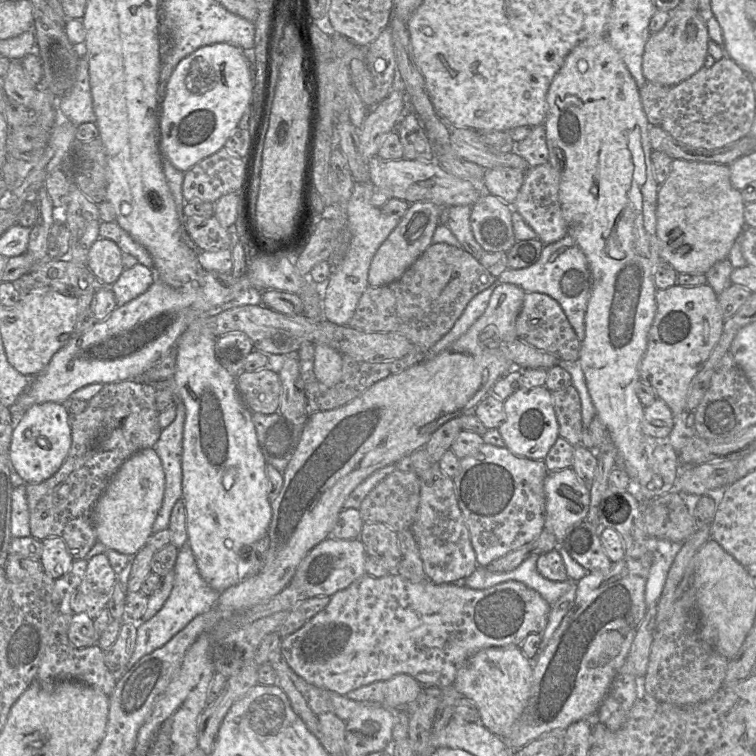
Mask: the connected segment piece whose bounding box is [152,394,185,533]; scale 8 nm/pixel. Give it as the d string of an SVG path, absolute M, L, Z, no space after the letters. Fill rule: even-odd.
M173 394L173 402L176 407L175 419L162 429L154 446L165 473L165 490L162 505L152 526L152 533L169 527L172 509L182 498L182 440L185 406L178 394Z

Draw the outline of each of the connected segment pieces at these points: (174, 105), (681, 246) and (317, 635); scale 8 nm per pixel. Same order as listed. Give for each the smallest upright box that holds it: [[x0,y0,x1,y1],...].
[[159,43,253,172],[657,159,746,274],[280,572,551,695]]

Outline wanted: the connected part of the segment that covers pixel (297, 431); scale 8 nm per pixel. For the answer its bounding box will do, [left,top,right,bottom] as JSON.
[251,412,303,473]

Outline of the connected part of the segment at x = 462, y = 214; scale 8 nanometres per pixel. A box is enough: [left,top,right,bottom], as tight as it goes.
[440,205,485,261]

